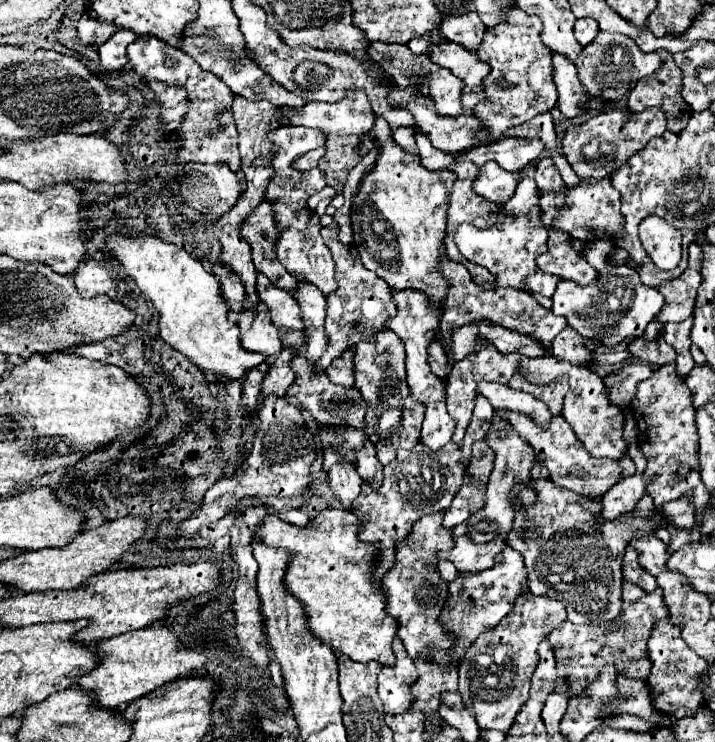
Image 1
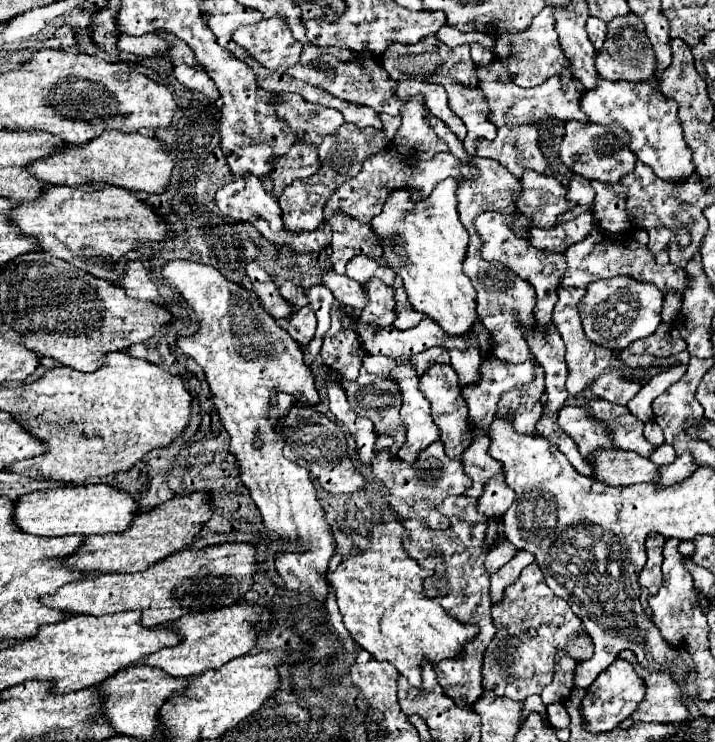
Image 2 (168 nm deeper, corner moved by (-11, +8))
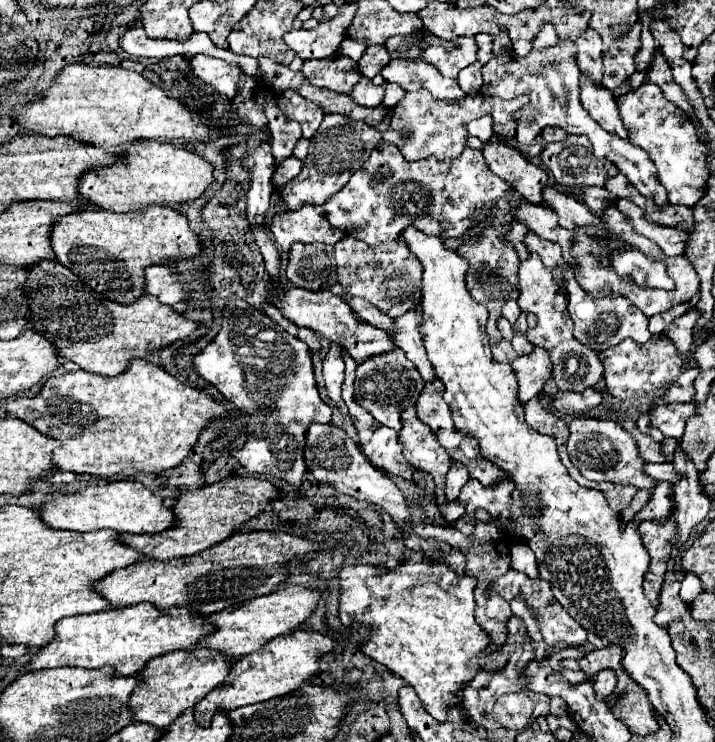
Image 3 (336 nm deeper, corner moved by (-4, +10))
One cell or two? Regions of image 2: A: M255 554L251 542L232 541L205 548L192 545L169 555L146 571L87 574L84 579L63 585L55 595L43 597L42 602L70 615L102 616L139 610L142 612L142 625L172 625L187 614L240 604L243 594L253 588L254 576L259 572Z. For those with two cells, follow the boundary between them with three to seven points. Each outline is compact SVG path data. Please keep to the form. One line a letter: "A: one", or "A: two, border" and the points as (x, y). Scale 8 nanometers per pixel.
A: one

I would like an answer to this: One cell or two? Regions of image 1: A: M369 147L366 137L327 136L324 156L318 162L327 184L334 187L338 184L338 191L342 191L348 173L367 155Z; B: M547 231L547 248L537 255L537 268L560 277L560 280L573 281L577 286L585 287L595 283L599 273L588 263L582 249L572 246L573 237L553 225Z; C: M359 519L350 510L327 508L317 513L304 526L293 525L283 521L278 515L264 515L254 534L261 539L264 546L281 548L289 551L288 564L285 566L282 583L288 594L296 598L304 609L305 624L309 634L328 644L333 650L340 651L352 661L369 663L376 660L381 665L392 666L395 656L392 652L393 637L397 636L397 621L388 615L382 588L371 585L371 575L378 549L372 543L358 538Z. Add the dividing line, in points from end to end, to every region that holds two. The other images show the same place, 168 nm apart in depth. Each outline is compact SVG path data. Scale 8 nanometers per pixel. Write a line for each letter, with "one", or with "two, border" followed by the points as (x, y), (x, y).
A: one
B: one
C: one

